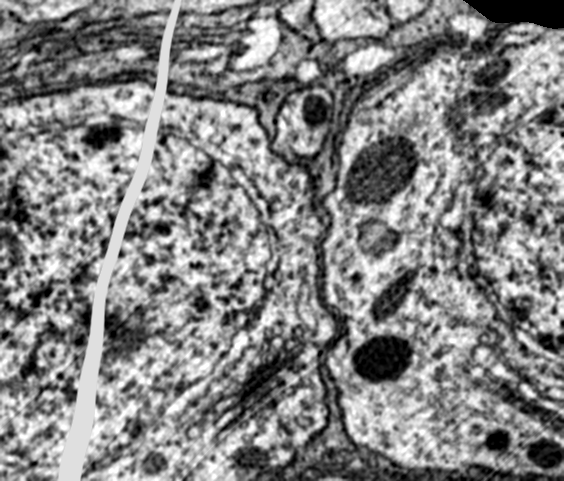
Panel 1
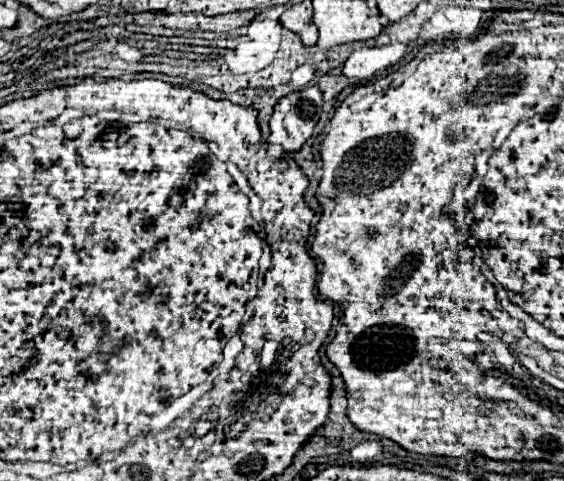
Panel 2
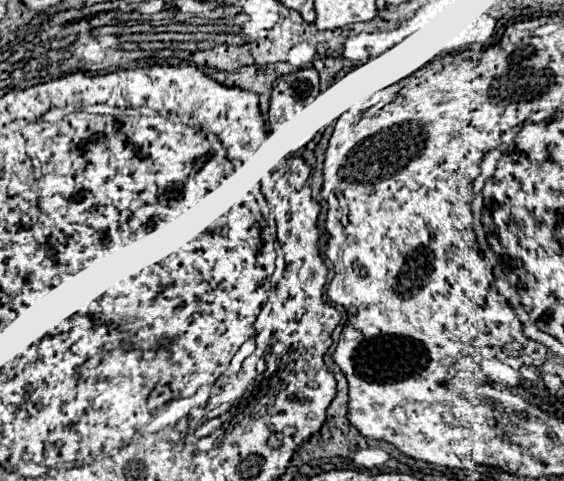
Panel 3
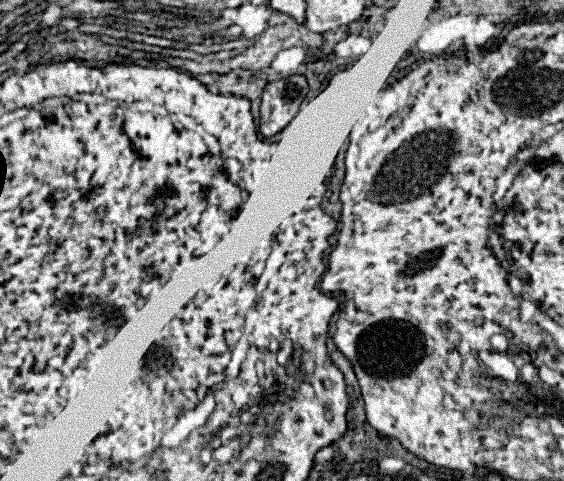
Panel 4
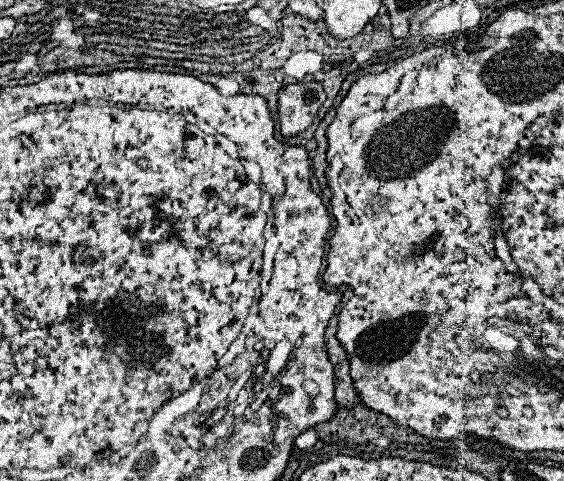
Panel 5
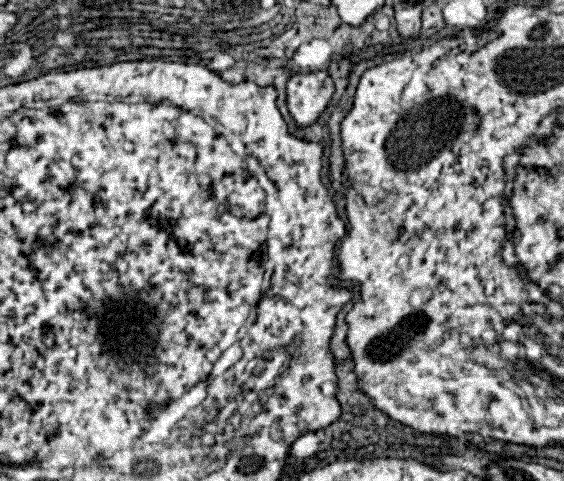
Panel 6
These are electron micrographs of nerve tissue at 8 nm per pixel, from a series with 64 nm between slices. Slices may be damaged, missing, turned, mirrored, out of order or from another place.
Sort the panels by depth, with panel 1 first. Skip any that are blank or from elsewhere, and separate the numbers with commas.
1, 2, 3, 4, 5, 6

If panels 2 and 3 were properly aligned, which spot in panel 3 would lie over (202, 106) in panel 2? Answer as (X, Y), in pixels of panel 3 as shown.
(198, 95)

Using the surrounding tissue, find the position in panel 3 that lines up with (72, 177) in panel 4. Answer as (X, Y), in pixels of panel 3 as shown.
(62, 178)

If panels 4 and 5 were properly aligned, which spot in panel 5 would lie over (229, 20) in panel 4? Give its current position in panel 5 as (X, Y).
(243, 24)

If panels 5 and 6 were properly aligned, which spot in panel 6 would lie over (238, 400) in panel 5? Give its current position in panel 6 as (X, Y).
(235, 407)

